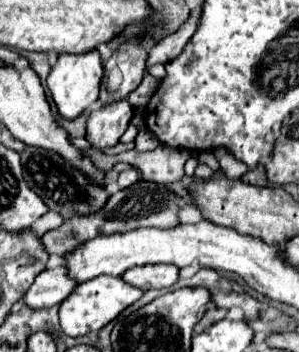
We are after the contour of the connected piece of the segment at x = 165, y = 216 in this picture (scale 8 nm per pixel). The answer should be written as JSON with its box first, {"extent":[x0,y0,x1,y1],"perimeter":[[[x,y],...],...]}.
{"extent":[41,181,181,255],"perimeter":[[[137,181],[135,185],[121,189],[113,193],[107,201],[107,205],[87,217],[73,217],[65,221],[61,227],[47,231],[41,241],[45,243],[45,249],[49,255],[65,255],[67,251],[73,251],[81,243],[97,237],[97,235],[111,235],[111,233],[125,233],[131,229],[139,227],[177,227],[179,225],[179,211],[181,207],[177,205],[177,197],[171,189],[163,185],[153,185],[151,181]]]}

